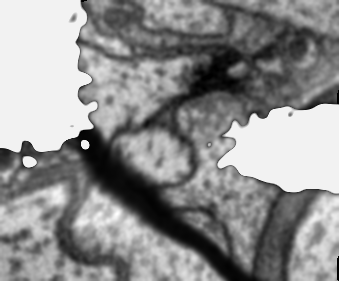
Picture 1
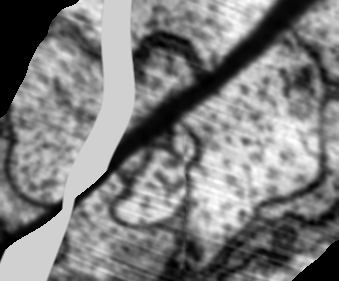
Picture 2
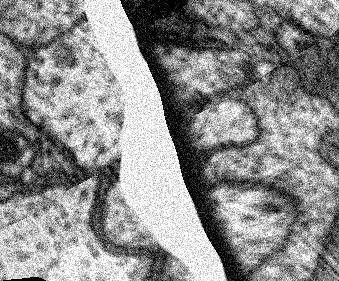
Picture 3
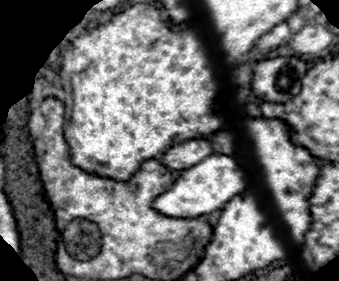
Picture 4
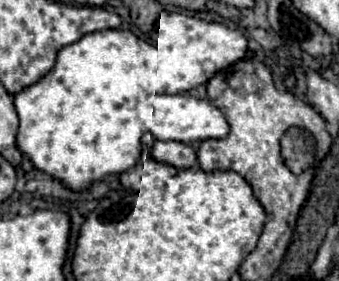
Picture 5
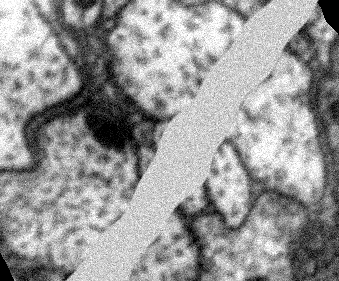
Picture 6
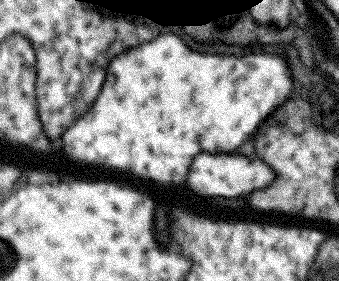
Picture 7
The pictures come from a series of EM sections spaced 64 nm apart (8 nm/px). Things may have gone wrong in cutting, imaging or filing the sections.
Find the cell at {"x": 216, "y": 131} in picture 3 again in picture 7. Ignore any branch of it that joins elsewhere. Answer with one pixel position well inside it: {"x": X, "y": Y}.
{"x": 211, "y": 178}

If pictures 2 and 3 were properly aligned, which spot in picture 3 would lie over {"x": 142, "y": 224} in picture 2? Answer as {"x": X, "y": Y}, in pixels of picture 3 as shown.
{"x": 247, "y": 115}

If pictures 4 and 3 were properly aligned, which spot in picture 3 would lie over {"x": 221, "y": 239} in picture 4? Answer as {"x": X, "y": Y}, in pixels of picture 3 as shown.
{"x": 208, "y": 86}

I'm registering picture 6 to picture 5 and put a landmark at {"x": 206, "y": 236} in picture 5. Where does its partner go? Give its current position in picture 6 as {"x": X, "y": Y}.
{"x": 85, "y": 231}

